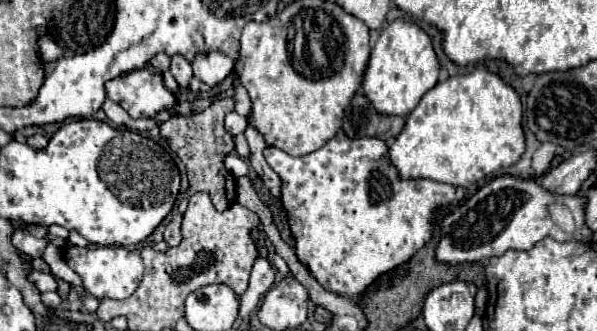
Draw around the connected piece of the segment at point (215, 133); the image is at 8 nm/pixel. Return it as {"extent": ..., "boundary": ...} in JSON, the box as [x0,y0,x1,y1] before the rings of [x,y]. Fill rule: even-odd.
{"extent":[159,98,235,212],"boundary":[[[219,98],[207,110],[203,110],[199,114],[193,114],[191,118],[183,118],[183,116],[175,114],[167,122],[161,122],[161,126],[159,126],[161,138],[169,144],[169,148],[181,158],[181,162],[187,168],[189,188],[185,192],[183,204],[187,202],[187,198],[191,194],[201,190],[201,192],[207,192],[211,196],[213,206],[219,212],[223,212],[231,206],[235,190],[233,190],[231,182],[227,180],[227,170],[225,170],[225,164],[223,164],[225,156],[235,150],[233,136],[223,128],[223,118],[231,110],[233,110],[233,98]]]}

